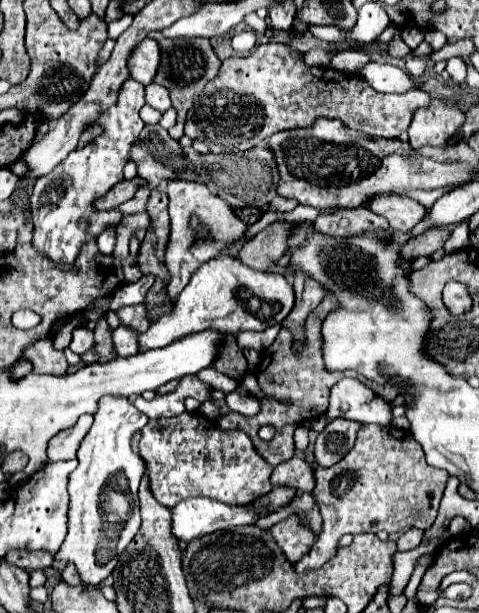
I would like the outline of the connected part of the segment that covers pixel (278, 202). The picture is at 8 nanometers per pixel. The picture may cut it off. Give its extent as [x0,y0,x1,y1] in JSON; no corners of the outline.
[270,197,298,211]

